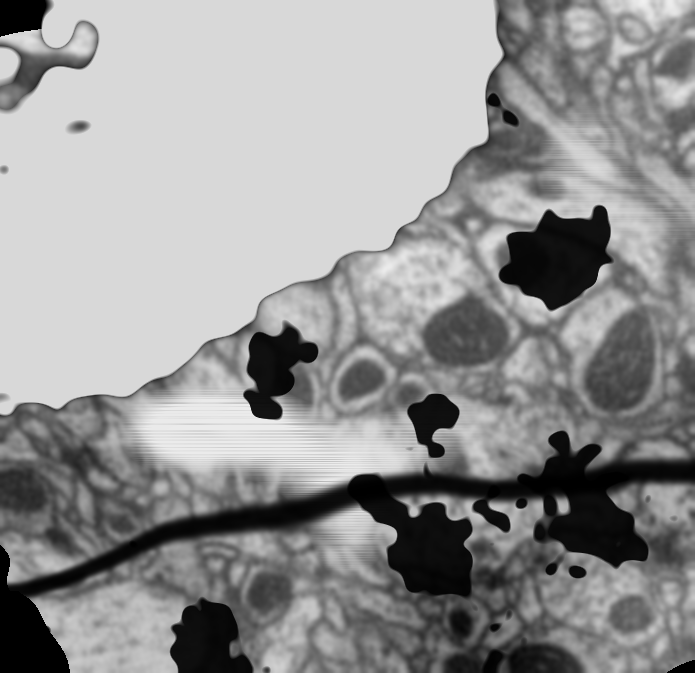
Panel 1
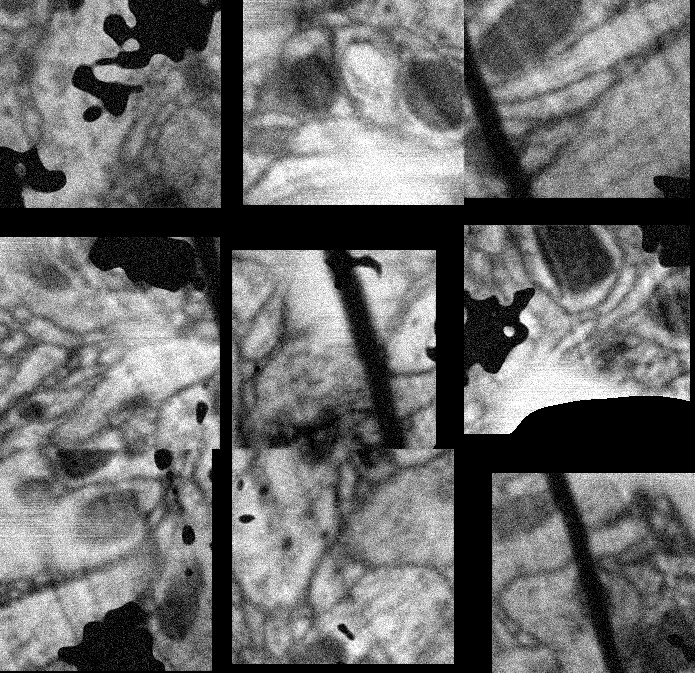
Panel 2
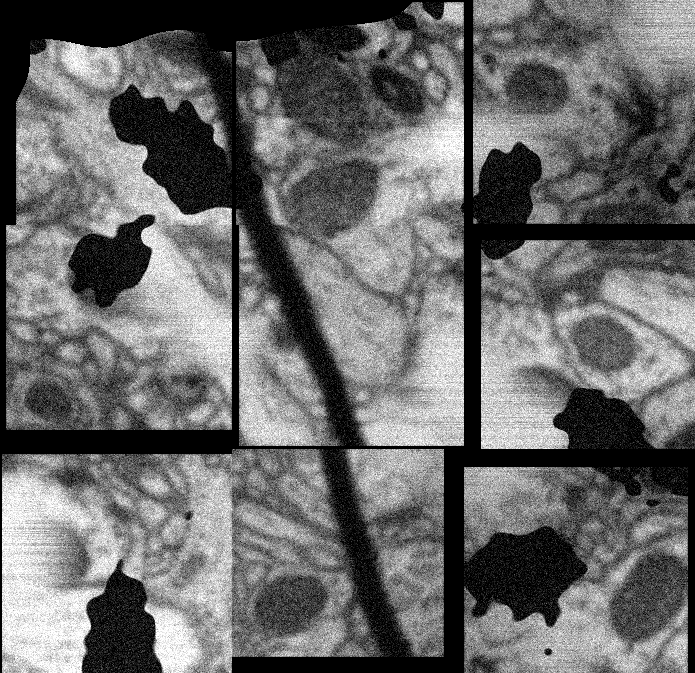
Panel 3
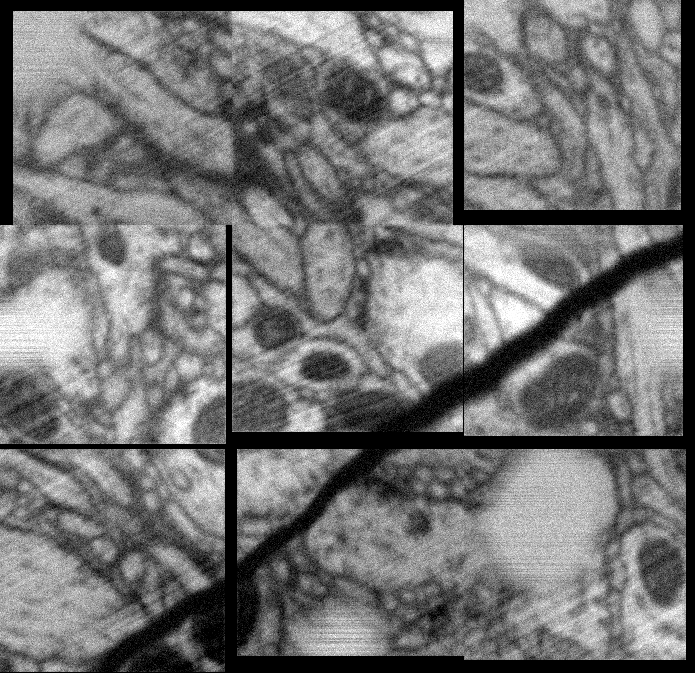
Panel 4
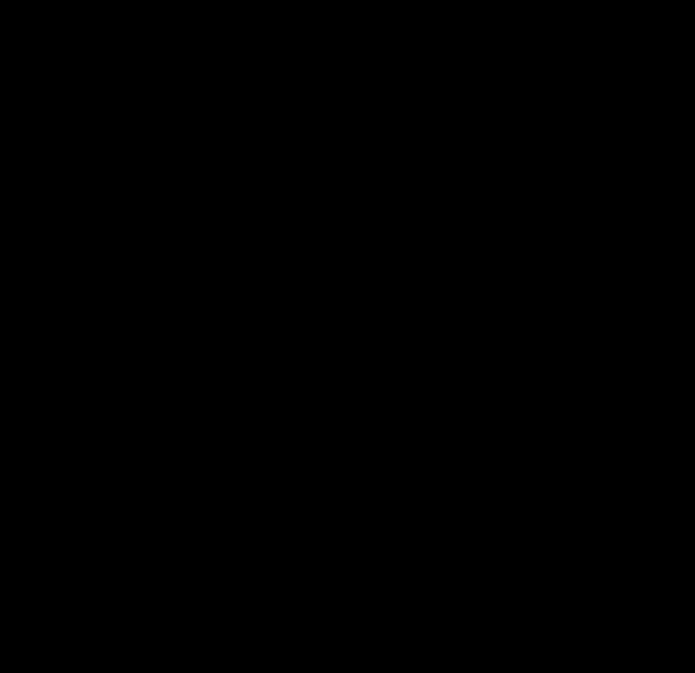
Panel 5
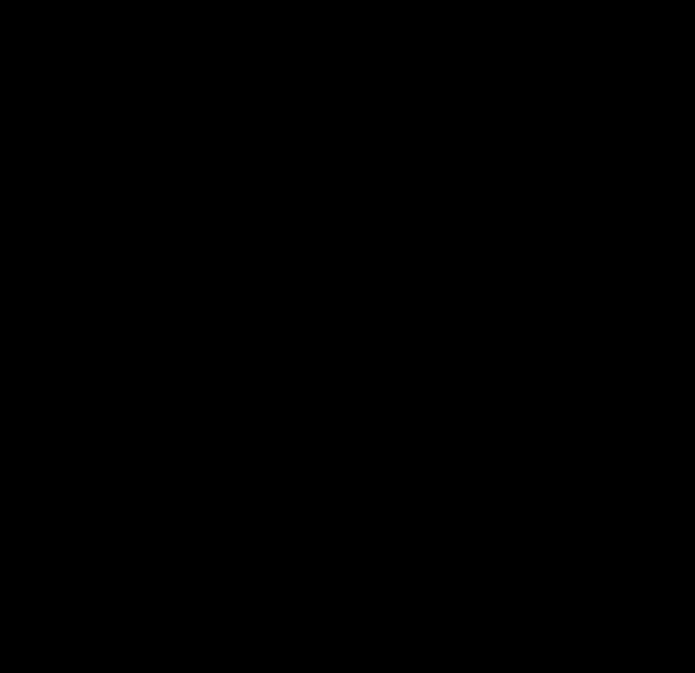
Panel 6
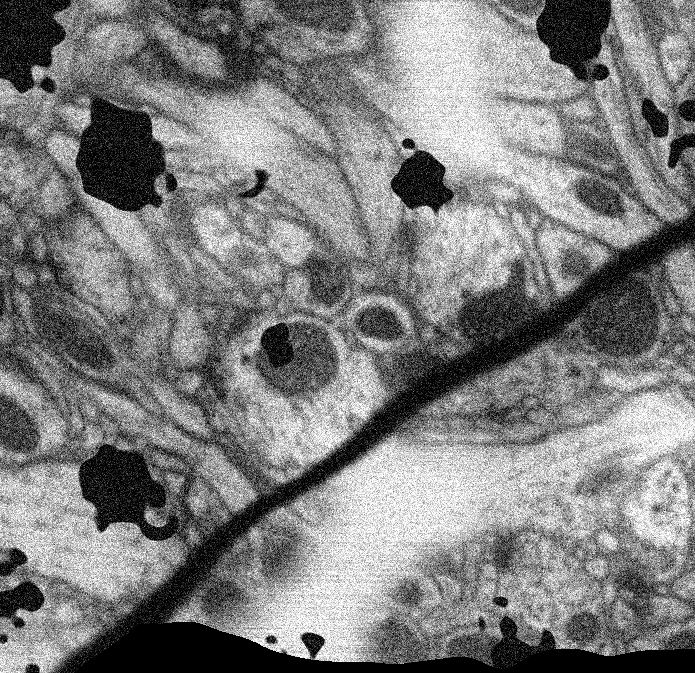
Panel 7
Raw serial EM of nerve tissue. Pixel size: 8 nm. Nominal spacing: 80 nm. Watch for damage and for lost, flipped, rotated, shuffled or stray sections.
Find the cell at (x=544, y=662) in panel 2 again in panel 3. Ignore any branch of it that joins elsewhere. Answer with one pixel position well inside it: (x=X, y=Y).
(x=446, y=240)

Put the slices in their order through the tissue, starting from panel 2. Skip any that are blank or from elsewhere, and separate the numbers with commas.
2, 3, 1, 7, 4

